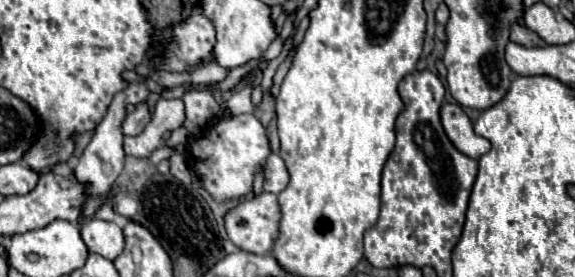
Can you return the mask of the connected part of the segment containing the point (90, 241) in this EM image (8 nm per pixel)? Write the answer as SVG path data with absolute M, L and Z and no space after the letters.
M101 219L85 221L85 225L81 225L81 239L85 241L89 251L99 253L107 259L115 259L125 245L123 229L115 223Z

